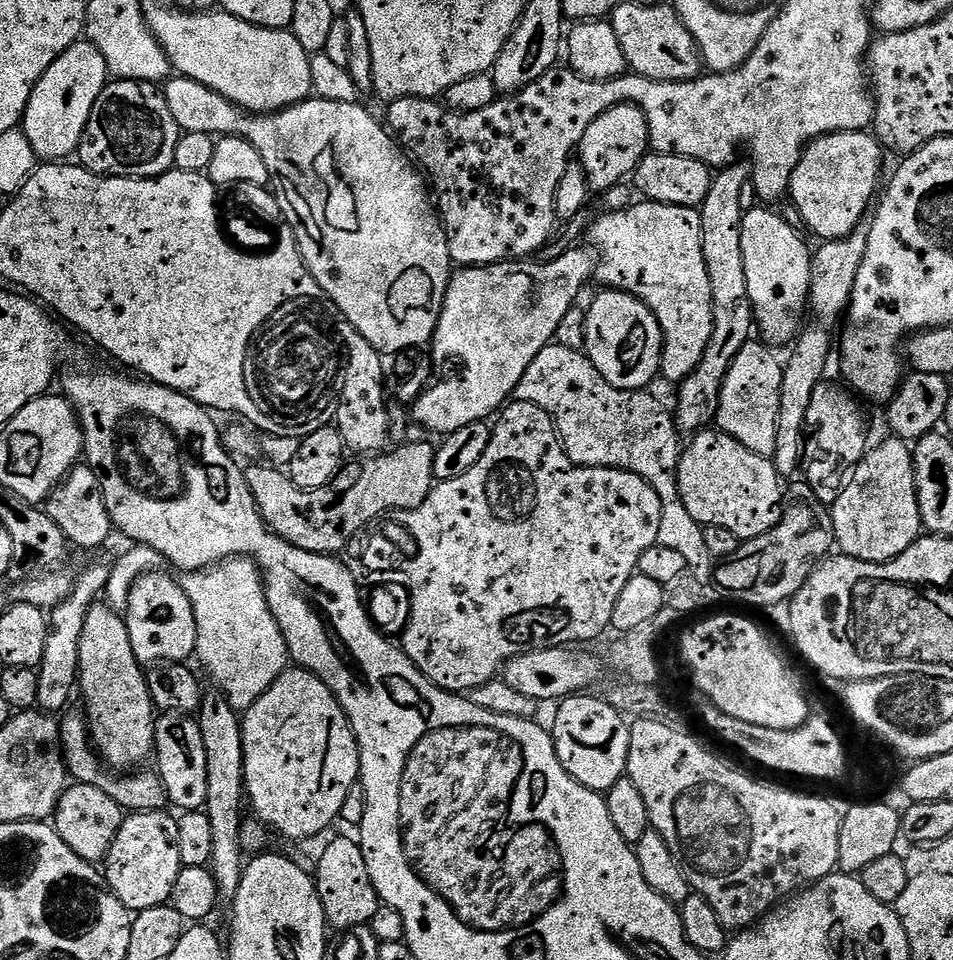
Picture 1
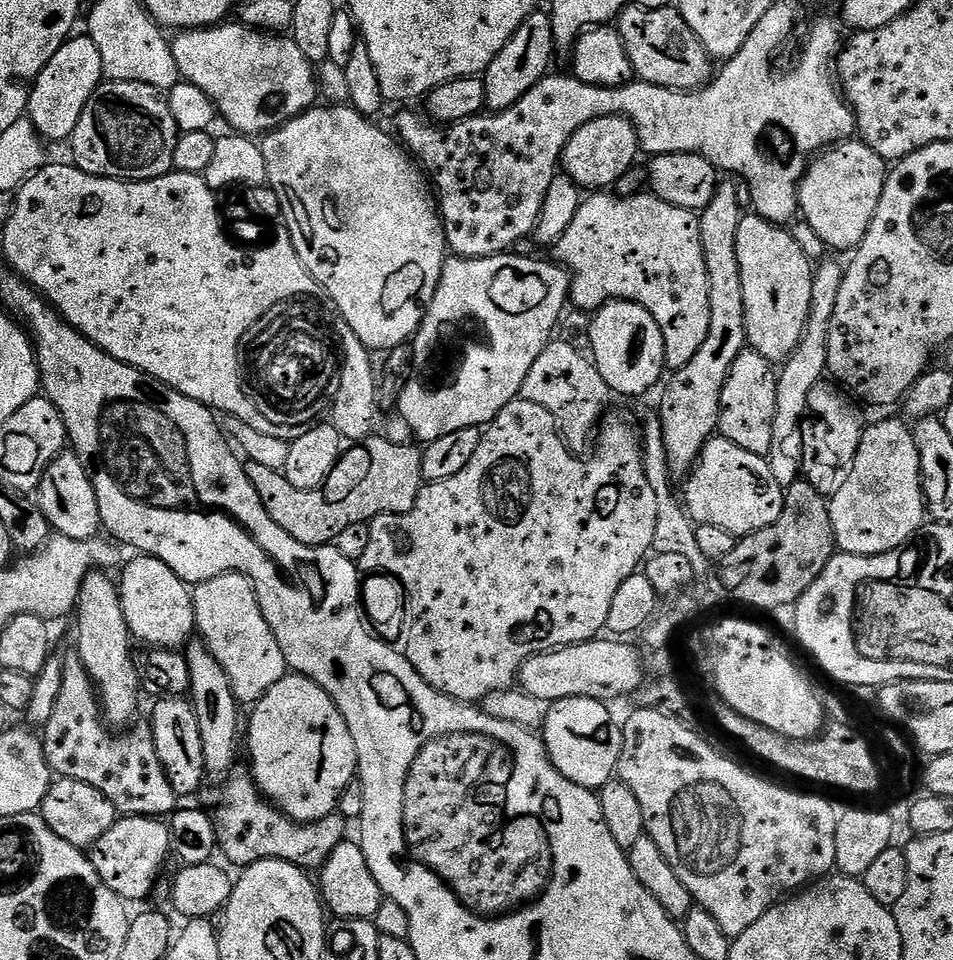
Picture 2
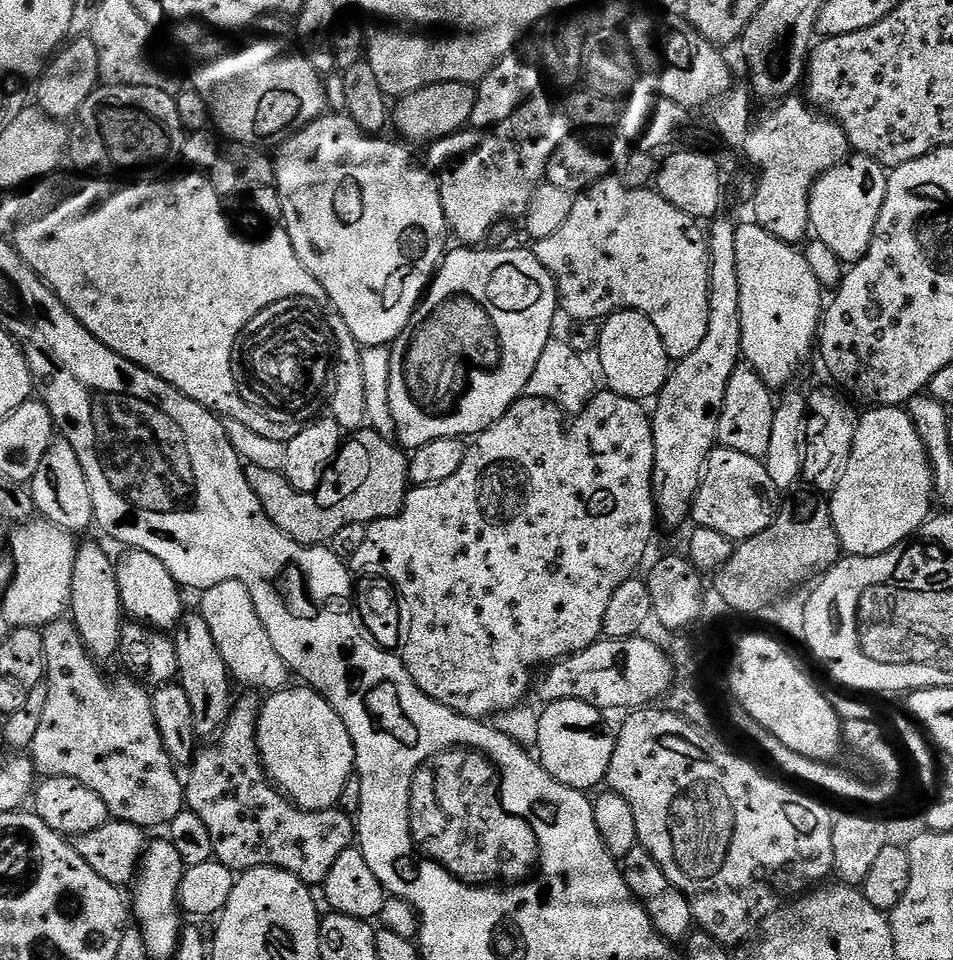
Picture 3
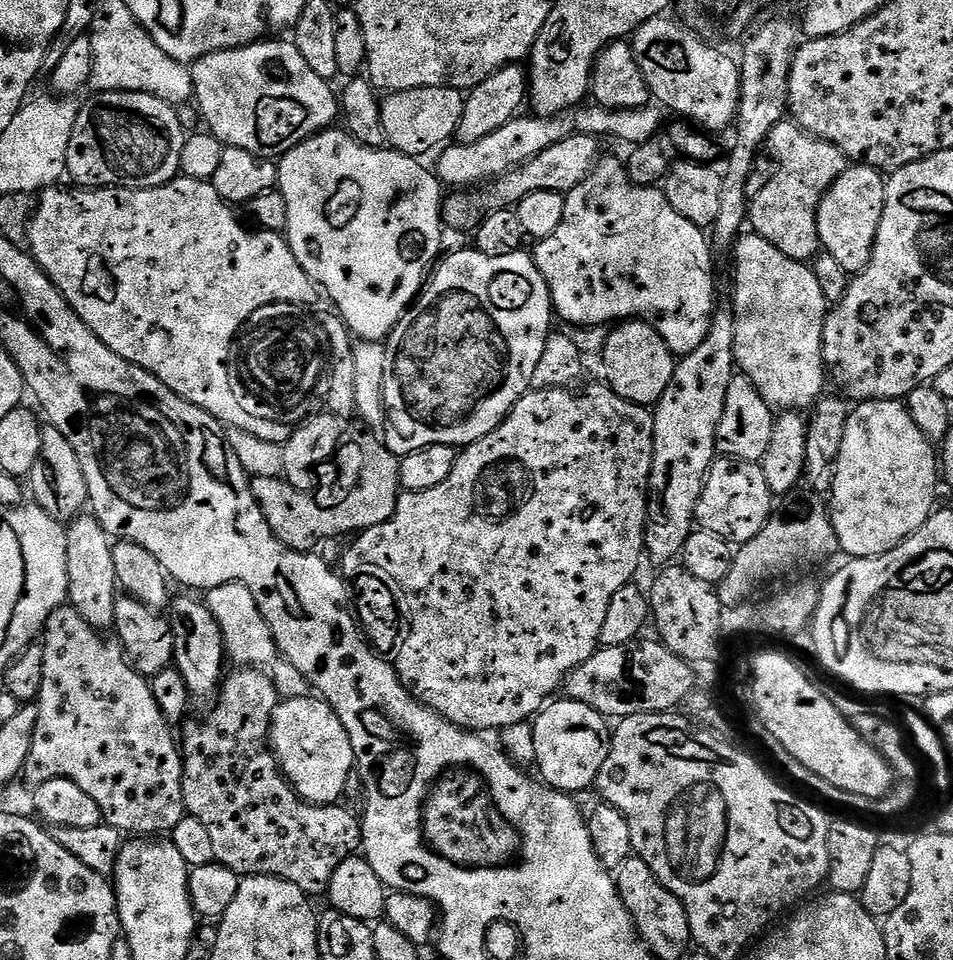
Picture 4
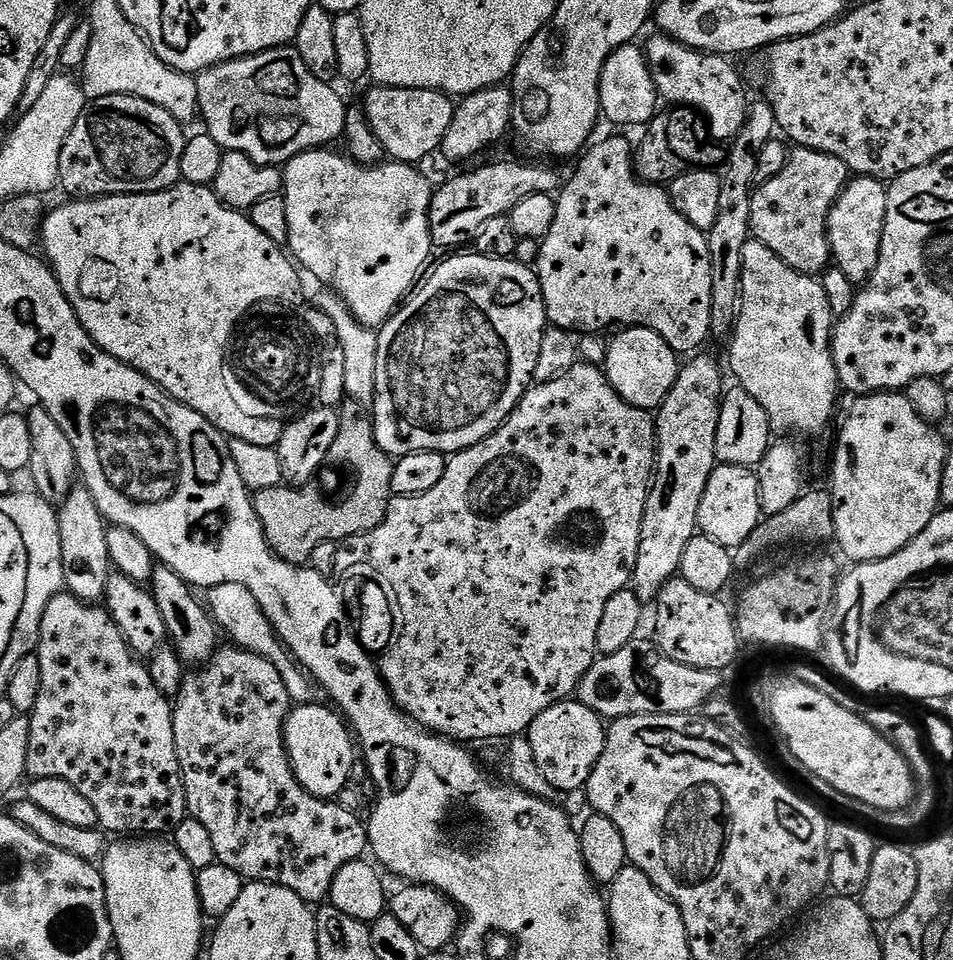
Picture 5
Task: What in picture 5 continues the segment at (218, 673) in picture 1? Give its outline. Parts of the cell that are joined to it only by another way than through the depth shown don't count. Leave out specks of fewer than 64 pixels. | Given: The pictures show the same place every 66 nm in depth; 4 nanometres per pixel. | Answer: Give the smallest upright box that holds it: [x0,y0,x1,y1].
[206,582,317,705]

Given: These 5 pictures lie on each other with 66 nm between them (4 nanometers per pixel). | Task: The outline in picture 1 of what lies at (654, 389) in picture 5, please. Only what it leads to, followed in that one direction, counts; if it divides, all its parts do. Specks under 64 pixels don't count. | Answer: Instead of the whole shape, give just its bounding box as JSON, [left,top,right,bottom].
[584,290,664,390]

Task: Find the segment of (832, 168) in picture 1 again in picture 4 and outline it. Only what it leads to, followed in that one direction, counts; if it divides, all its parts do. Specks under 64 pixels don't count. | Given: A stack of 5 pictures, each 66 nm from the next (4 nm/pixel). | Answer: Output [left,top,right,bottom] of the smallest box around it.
[818,164,885,274]

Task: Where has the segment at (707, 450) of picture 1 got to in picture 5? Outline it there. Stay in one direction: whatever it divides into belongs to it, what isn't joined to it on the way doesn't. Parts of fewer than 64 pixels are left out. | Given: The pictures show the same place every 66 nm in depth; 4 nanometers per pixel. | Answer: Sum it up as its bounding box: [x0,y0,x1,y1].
[697,463,761,550]

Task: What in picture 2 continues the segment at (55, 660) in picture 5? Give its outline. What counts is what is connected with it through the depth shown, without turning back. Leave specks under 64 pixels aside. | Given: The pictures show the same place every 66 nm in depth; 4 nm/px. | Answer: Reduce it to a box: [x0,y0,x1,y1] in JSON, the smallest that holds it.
[42,655,178,817]

